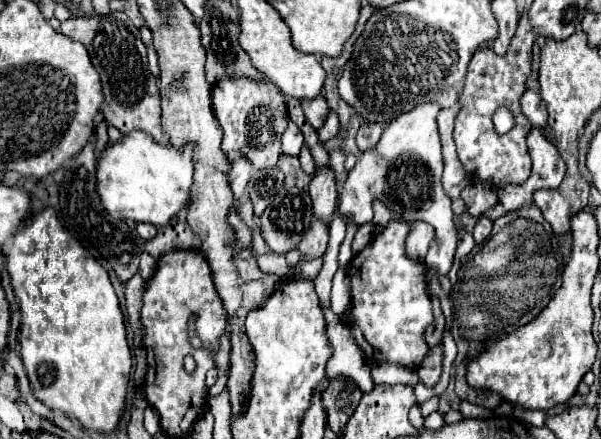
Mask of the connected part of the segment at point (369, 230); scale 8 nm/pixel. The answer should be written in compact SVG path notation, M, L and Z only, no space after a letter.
M371 223L361 225L361 227L357 229L357 233L355 233L355 239L353 239L353 251L359 253L359 251L361 251L369 241L371 241L373 233L375 233L375 227L373 227Z

